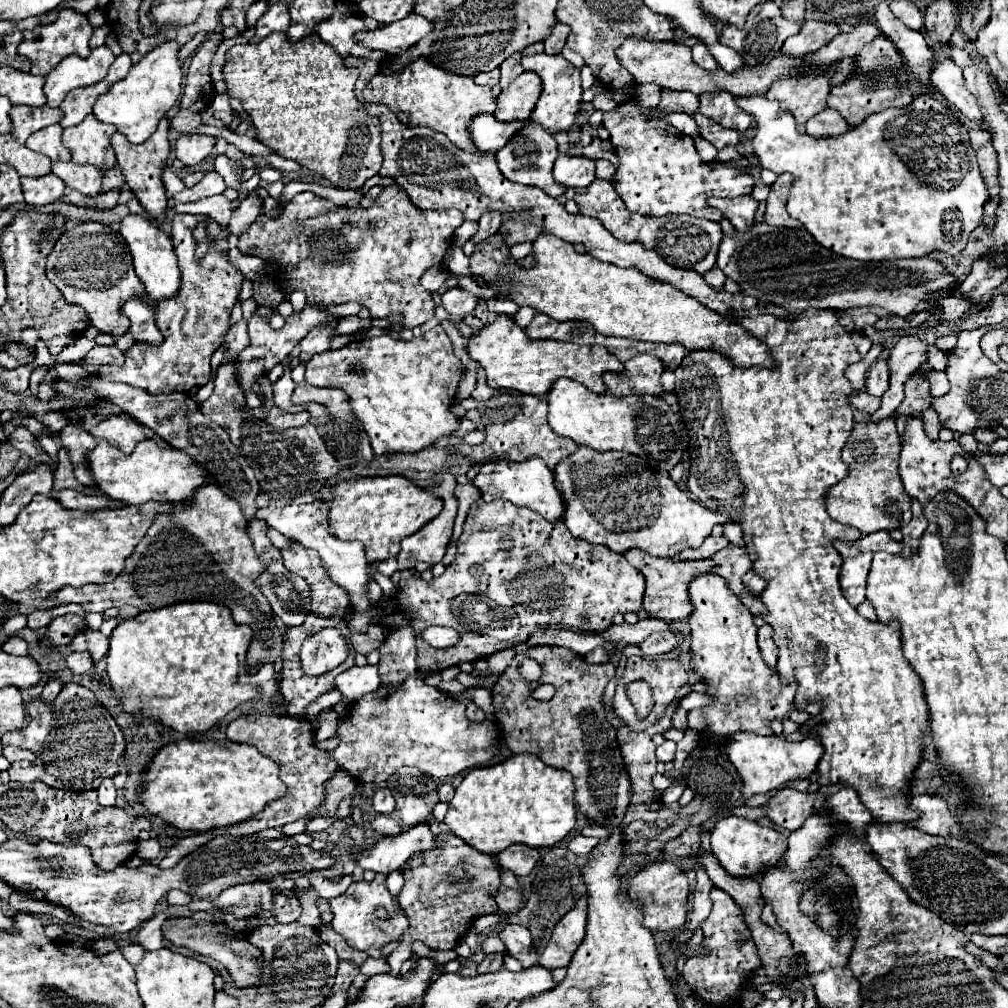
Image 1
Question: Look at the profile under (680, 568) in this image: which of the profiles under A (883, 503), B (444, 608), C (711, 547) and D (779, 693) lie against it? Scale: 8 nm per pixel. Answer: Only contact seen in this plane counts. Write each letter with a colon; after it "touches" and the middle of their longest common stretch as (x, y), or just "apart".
A: apart
B: touches (641, 573)
C: touches (692, 559)
D: touches (689, 594)

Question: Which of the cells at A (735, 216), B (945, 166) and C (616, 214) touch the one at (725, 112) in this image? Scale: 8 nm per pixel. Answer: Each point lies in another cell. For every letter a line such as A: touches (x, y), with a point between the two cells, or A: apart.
A: apart
B: touches (743, 110)
C: apart

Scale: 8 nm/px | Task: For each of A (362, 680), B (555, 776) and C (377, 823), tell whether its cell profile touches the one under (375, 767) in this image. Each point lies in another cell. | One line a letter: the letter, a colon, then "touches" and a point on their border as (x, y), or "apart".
A: touches (361, 698)
B: touches (477, 766)
C: apart

